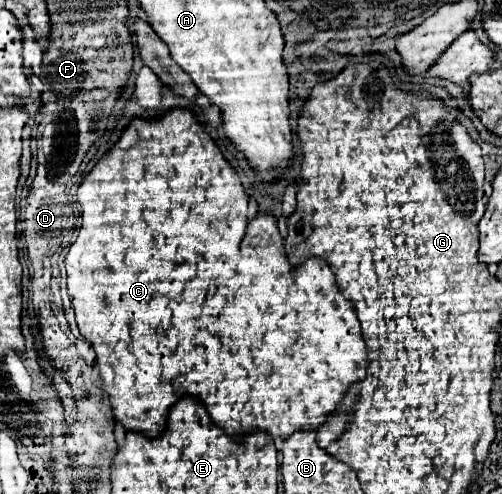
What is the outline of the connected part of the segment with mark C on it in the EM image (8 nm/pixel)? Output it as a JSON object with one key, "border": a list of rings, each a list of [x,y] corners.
{"border":[[[173,108],[153,120],[135,116],[129,122],[129,126],[121,132],[121,138],[115,142],[115,146],[103,154],[103,158],[93,166],[93,170],[79,184],[77,200],[83,206],[81,212],[83,224],[65,260],[67,288],[73,302],[77,326],[81,334],[95,348],[99,374],[103,378],[103,390],[111,398],[113,416],[123,424],[125,430],[143,432],[149,438],[159,436],[165,428],[169,408],[187,392],[203,400],[213,422],[231,436],[241,436],[259,428],[259,430],[267,430],[273,438],[277,436],[287,438],[295,430],[319,428],[325,422],[325,416],[337,408],[337,404],[343,398],[343,392],[353,382],[365,378],[367,350],[361,336],[359,320],[353,310],[353,304],[345,300],[343,294],[339,294],[331,266],[323,258],[307,258],[301,266],[289,264],[277,228],[277,218],[269,212],[257,212],[257,216],[247,224],[247,232],[245,232],[247,194],[241,184],[241,178],[237,170],[223,158],[219,146],[209,136],[209,132],[205,132],[195,112],[187,108]]]}

